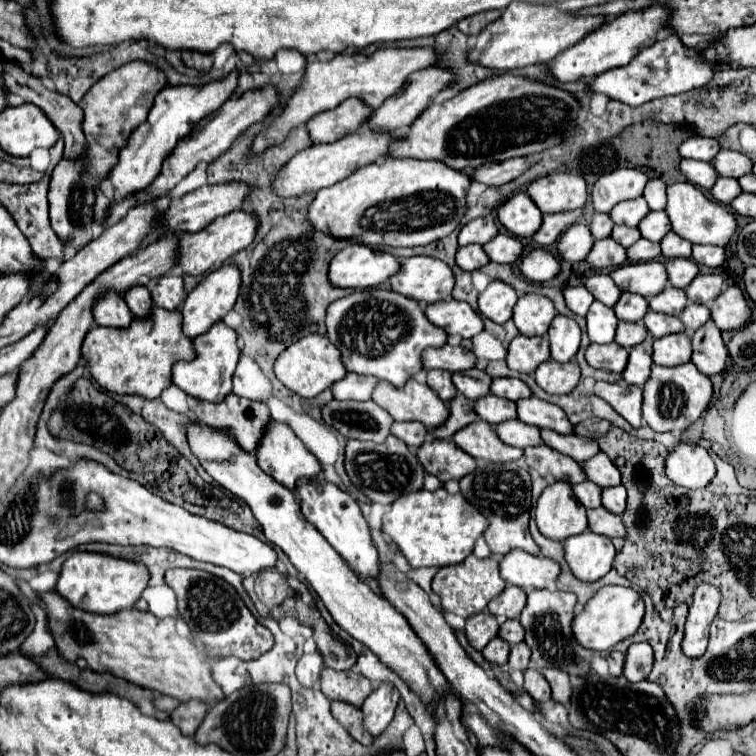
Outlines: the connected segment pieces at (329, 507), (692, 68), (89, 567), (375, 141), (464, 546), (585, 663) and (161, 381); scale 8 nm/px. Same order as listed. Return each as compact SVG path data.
M301 481L297 485L297 495L301 499L301 511L303 515L315 525L315 529L329 541L329 545L343 557L343 561L349 565L349 569L359 577L359 579L377 579L379 573L379 559L377 559L377 549L371 541L369 527L365 517L361 515L361 509L357 501L335 487L333 483L321 483L317 481Z
M669 35L669 37L653 43L651 47L645 47L643 51L639 51L627 65L615 67L615 69L609 69L609 71L597 75L589 83L589 91L603 93L609 99L621 101L629 107L639 107L639 105L659 99L659 97L679 95L679 93L703 87L705 83L709 83L713 79L715 67L717 65L709 65L707 61L701 61L699 49L689 49L689 47L681 45L681 39L677 39L675 35Z
M73 553L59 575L55 591L67 599L75 609L99 615L113 615L123 609L133 609L135 601L147 587L147 573L141 563L115 559L99 553Z
M363 129L359 133L347 135L335 143L325 143L325 145L313 145L309 149L299 151L285 167L279 169L277 179L273 181L273 191L277 197L301 197L311 191L319 191L323 187L331 187L345 177L353 173L353 169L365 167L369 163L381 161L387 155L389 141L401 137L399 133L375 133L369 129Z
M439 487L433 493L427 489L421 489L415 493L397 497L397 501L393 501L389 511L383 515L381 529L389 537L389 543L393 543L397 547L397 551L407 559L409 567L417 569L417 567L447 567L447 565L461 563L473 551L475 539L483 535L485 525L489 525L485 521L485 517L481 513L477 513L477 509L473 509L473 505L469 505L459 493L451 495L443 487Z
M529 589L527 591L527 605L521 611L521 625L525 629L525 643L531 649L531 661L535 663L537 669L543 667L557 667L569 675L585 675L589 673L589 661L593 651L589 649L581 649L581 645L577 645L577 641L573 641L573 633L571 633L571 621L575 617L573 609L575 609L577 597L573 597L573 593L563 593L563 591L549 591L549 589Z
M153 309L149 321L133 319L129 329L93 327L81 347L81 357L87 361L91 377L105 389L117 395L141 395L157 399L165 387L171 385L171 367L177 361L191 361L193 341L181 333L181 313Z

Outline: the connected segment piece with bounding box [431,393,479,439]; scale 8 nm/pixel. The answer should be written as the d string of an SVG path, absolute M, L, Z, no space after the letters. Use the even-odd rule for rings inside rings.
M459 393L455 399L449 401L449 417L447 417L447 421L441 427L431 429L431 435L435 439L451 439L453 433L457 433L459 429L463 429L465 425L469 425L469 423L473 423L477 419L479 417L477 417L477 413L473 413L471 403L465 397L461 397L461 393Z

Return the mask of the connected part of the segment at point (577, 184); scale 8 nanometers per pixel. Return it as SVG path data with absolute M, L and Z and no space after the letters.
M551 173L535 179L525 193L541 213L561 213L581 209L587 201L587 185L581 175Z

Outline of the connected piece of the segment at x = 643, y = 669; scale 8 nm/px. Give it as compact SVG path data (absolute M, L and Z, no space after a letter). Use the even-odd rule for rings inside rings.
M633 643L625 653L625 665L623 675L629 683L639 683L647 679L649 671L653 667L653 651L649 643Z

